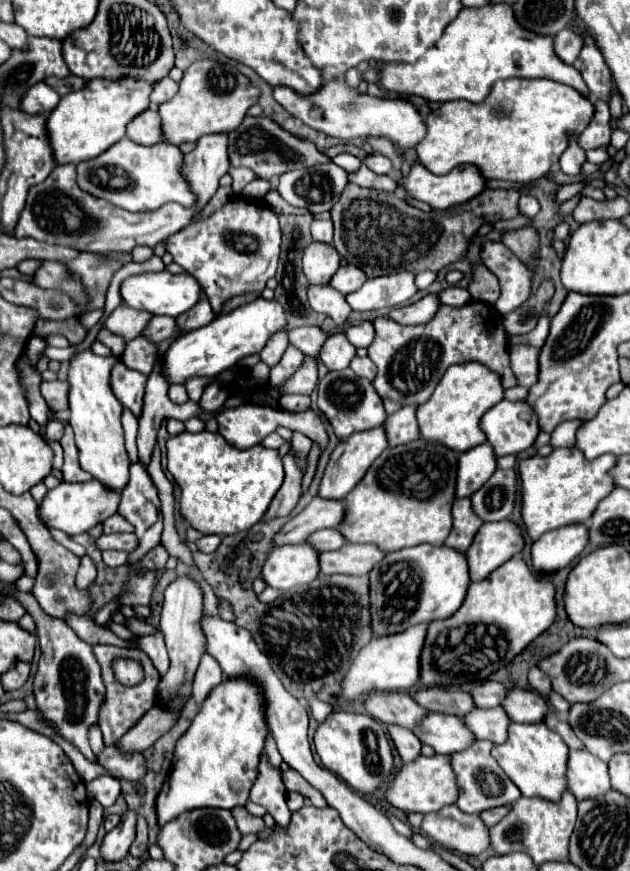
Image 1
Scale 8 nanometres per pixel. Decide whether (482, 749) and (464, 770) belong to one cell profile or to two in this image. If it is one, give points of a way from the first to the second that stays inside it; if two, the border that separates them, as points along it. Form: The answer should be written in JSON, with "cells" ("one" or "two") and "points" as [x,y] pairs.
{"cells":"one","points":[[475,762]]}

